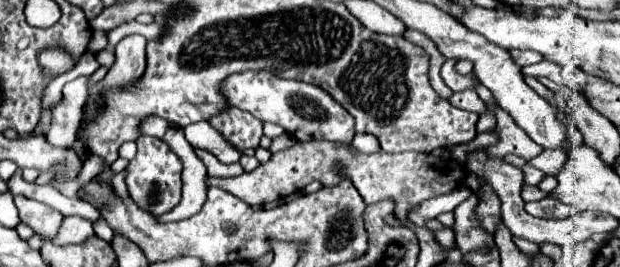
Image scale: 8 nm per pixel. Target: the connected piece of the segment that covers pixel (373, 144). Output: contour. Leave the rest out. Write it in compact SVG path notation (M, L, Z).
M358 133L358 135L354 137L352 147L356 147L360 153L374 153L374 151L380 149L378 141L376 141L372 135L362 135L362 133Z

